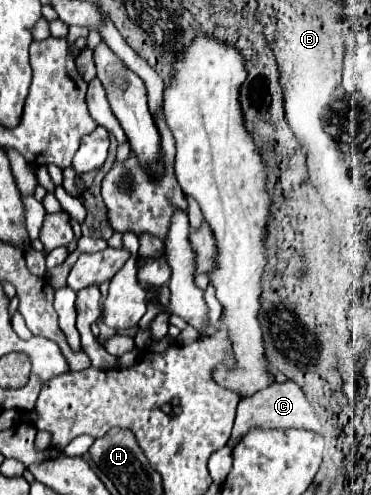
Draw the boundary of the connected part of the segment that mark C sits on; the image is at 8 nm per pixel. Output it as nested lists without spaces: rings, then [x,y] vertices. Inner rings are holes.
[[[293,381],[275,383],[275,385],[255,393],[255,397],[241,399],[239,407],[237,407],[237,419],[233,425],[233,433],[231,433],[231,439],[227,445],[233,447],[235,443],[239,443],[239,439],[247,433],[249,427],[283,427],[283,429],[295,427],[295,429],[309,429],[309,431],[321,433],[321,421],[319,421],[315,409],[307,401],[301,387]]]

